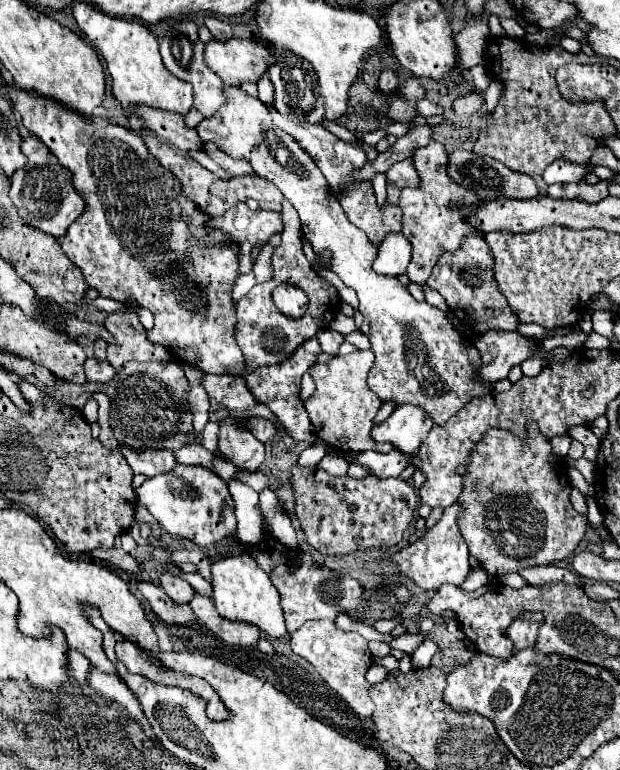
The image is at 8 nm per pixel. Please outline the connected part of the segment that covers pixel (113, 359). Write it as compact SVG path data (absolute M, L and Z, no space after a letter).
M114 313L114 315L108 315L104 327L118 341L118 345L108 345L108 363L114 369L120 369L120 365L124 361L172 361L172 355L164 347L146 341L146 331L144 331L142 323L138 321L136 313Z

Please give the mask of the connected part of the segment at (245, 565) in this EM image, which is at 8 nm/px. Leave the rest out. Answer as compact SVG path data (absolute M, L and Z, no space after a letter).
M248 555L224 557L212 563L212 587L214 587L214 605L224 619L252 623L270 639L280 639L286 635L284 615L280 607L280 593L272 585L270 577Z

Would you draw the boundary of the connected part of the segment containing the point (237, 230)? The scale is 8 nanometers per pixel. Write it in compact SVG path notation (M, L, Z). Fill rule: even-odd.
M236 203L222 217L210 219L210 227L222 229L240 247L240 273L252 269L250 251L260 241L270 241L274 233L282 233L282 215L276 211L250 211L246 203Z

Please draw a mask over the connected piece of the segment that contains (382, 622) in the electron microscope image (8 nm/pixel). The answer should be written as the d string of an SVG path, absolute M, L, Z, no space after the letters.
M396 615L396 617L392 617L392 619L378 619L378 621L374 623L374 627L376 627L376 631L380 631L380 633L390 633L394 627L398 627L398 625L402 625L402 623L404 623L404 617Z

